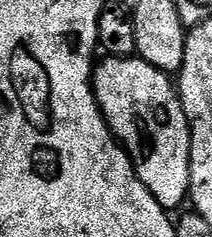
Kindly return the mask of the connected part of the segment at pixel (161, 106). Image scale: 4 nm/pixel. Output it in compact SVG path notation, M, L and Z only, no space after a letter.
M137 55L132 56L106 56L97 61L94 78L94 96L98 99L98 109L101 110L102 116L106 119L106 125L114 133L114 139L125 148L126 153L130 155L130 160L134 164L136 174L140 178L140 182L144 182L144 186L156 198L156 202L160 202L160 206L167 210L175 210L183 203L187 203L190 195L190 123L182 109L182 99L178 97L178 90L175 81L171 79L165 72L161 72L156 66L152 66L147 60L139 58Z

